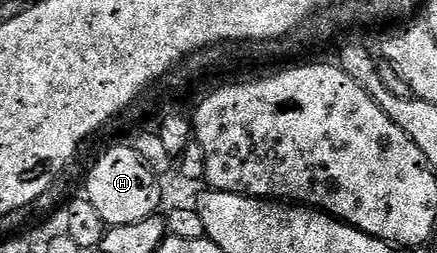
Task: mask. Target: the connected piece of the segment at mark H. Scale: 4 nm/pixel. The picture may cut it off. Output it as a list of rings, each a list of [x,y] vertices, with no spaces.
[[[129,143],[110,148],[94,164],[86,180],[85,199],[96,206],[100,218],[109,227],[128,226],[132,222],[144,222],[144,218],[155,215],[162,204],[162,188],[159,177],[140,158],[140,154]]]

